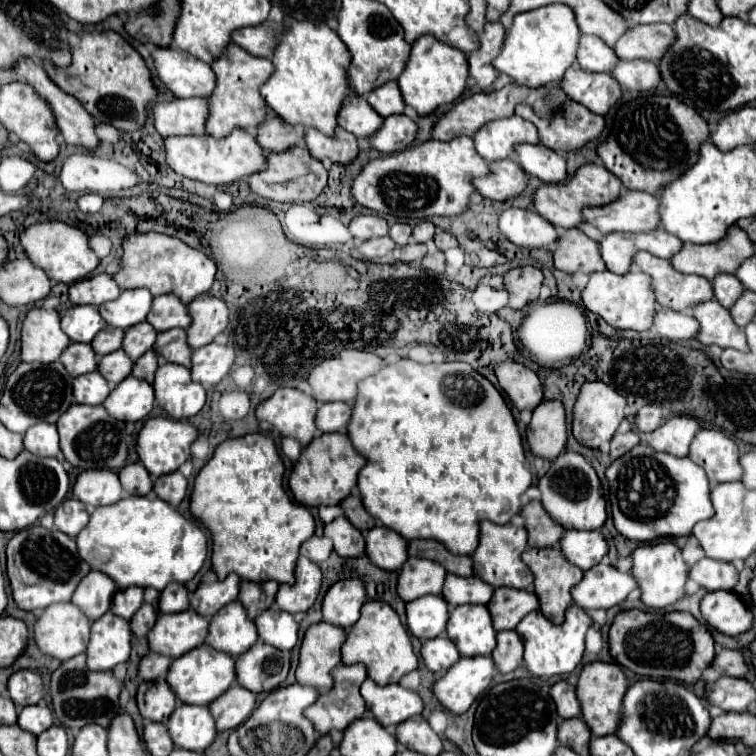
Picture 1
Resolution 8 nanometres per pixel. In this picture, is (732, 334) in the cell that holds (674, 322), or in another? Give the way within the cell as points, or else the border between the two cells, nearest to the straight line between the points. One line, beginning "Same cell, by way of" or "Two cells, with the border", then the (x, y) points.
Two cells, with the border (690, 312), (698, 320), (700, 326), (700, 332), (698, 333), (696, 341)

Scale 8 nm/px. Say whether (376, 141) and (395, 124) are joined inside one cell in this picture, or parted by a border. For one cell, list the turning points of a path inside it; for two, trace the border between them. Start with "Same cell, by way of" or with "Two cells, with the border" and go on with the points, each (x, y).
Same cell, by way of (388, 134)

